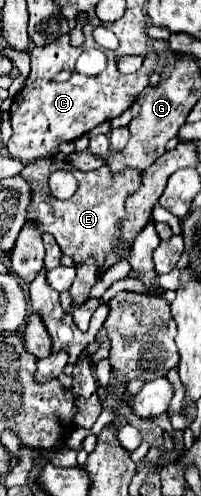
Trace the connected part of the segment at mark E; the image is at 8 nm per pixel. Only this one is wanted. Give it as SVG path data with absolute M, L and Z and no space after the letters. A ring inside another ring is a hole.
M39 158L21 170L21 176L29 180L31 192L33 192L27 220L35 220L43 234L45 232L53 234L57 244L61 246L61 252L71 256L75 264L83 264L87 256L89 258L93 256L101 272L107 252L115 252L117 246L121 244L119 228L121 228L121 220L127 218L125 200L127 196L135 194L141 188L141 172L137 168L125 168L123 172L111 172L107 166L93 170L93 172L81 172L71 166L63 166L73 172L79 188L69 200L57 200L49 192L49 174L57 168L61 166L55 164L51 158Z

